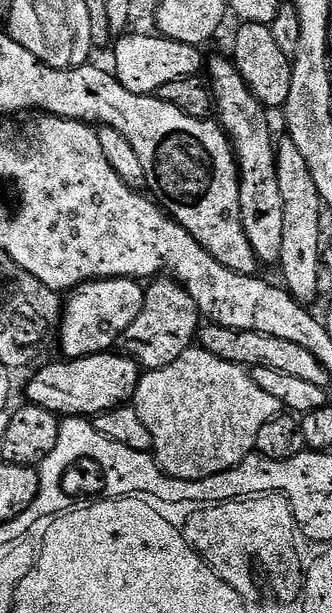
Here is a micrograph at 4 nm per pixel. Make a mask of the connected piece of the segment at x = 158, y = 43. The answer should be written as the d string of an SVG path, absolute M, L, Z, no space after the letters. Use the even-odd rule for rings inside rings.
M136 32L133 36L124 34L115 41L111 49L114 75L130 94L155 96L160 93L162 86L169 82L178 82L178 78L190 78L201 75L206 68L206 56L195 44L178 42L159 34L147 36L144 32ZM121 39L121 40L120 40ZM116 67L116 68L115 68Z

